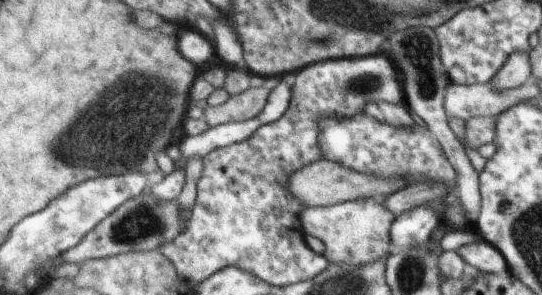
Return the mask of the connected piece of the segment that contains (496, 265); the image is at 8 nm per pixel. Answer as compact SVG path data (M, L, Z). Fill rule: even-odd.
M483 238L476 243L458 248L457 252L463 257L469 269L495 274L508 270L505 257Z

